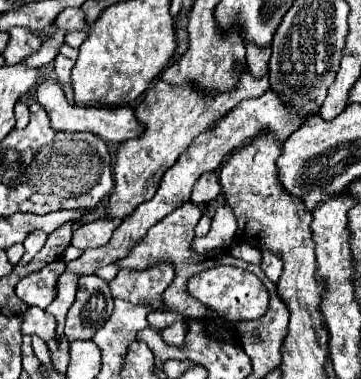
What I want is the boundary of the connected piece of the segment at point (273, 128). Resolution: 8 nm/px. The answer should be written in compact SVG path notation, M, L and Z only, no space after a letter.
M267 91L265 95L257 97L257 99L245 99L241 101L233 111L229 111L229 115L217 119L217 123L213 123L213 127L209 131L205 131L205 135L199 135L191 145L189 149L183 151L183 155L177 159L175 167L169 169L163 179L161 179L161 185L155 193L155 197L151 201L145 201L141 203L129 217L125 217L121 221L121 225L113 231L113 237L109 239L107 245L103 247L95 247L95 249L87 249L83 251L83 255L75 261L71 261L65 269L65 273L59 277L59 285L57 285L57 297L55 301L47 307L47 311L57 319L57 333L55 337L59 339L63 335L63 325L65 325L65 315L69 311L69 307L73 305L75 301L75 291L77 291L77 281L81 275L89 275L93 273L95 269L103 267L103 265L109 265L109 263L115 263L119 259L123 259L129 249L133 247L133 243L139 243L145 235L145 231L149 231L149 227L157 225L165 215L169 215L169 211L175 211L177 207L181 207L183 203L189 201L191 197L191 189L195 185L195 181L207 173L207 171L217 171L217 167L225 161L227 155L231 155L233 151L245 147L247 143L251 143L255 137L259 137L263 131L271 131L273 137L277 141L285 141L293 131L297 131L303 121L313 115L313 113L319 113L319 105L315 101L309 101L305 103L299 113L295 107L291 105L285 105L281 101L281 97L275 93L275 91Z

